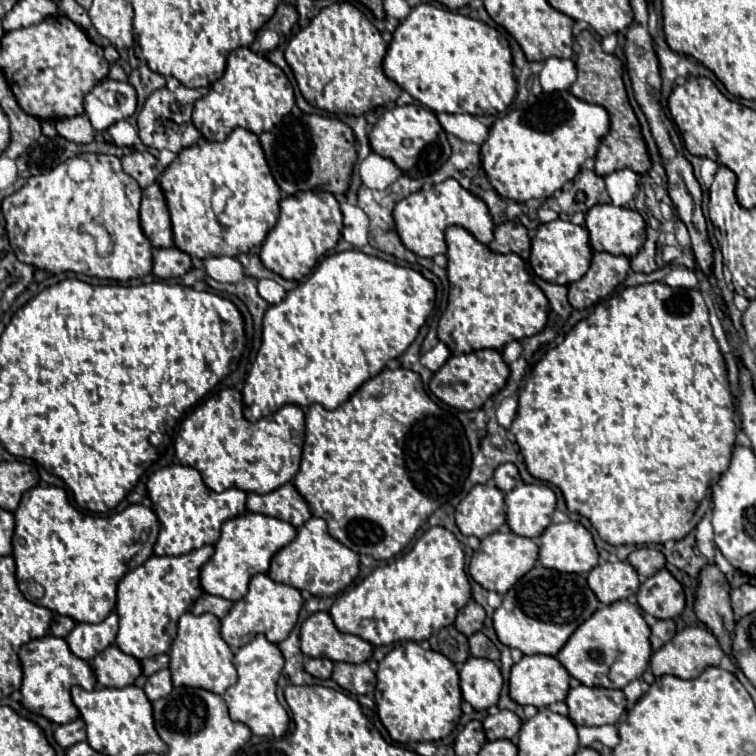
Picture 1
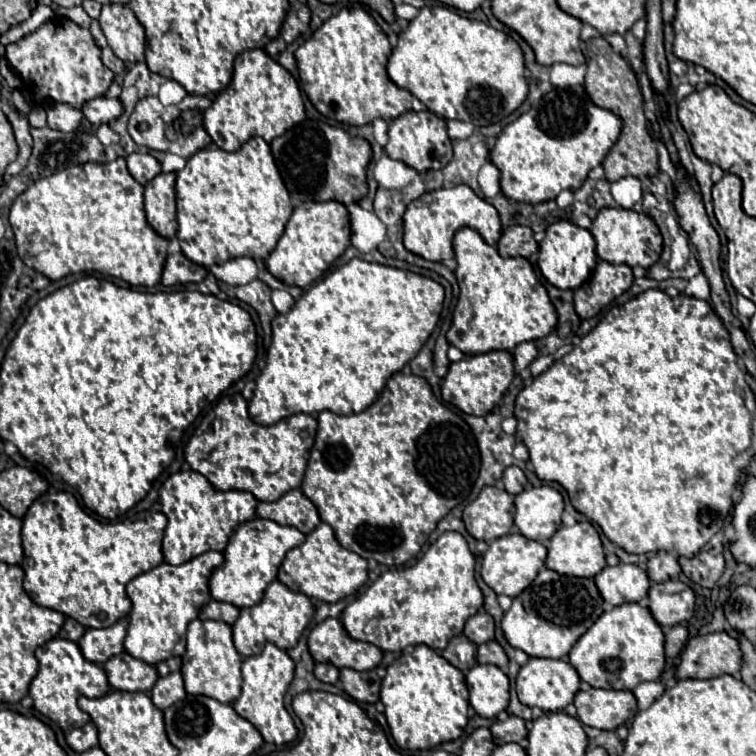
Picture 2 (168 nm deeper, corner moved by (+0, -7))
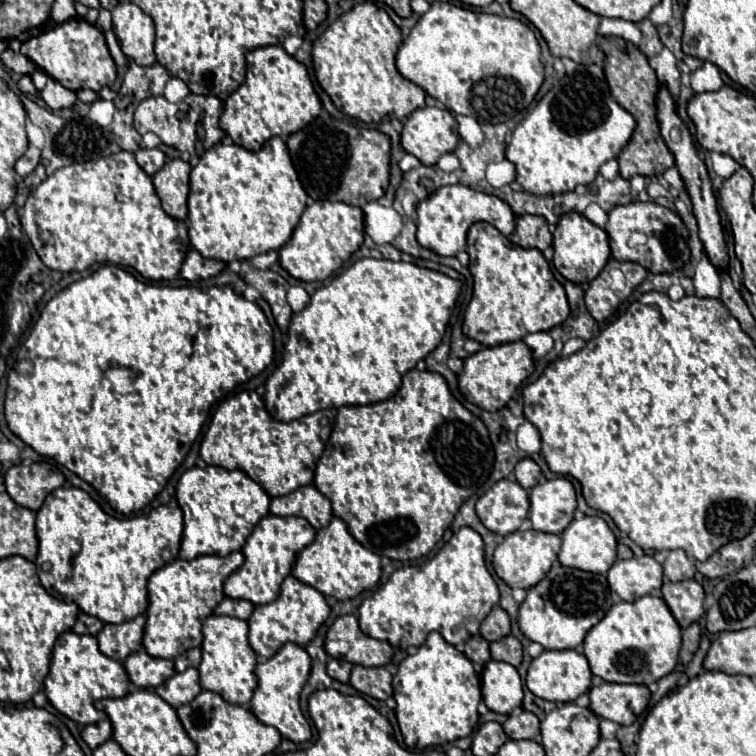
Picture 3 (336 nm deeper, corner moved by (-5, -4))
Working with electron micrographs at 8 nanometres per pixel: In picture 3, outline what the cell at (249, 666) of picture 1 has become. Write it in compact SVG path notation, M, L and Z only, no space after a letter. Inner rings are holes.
M294 643L282 645L270 659L260 661L256 665L258 687L254 689L254 695L250 701L250 711L264 725L278 729L284 739L290 739L294 743L302 743L302 741L308 741L312 737L310 725L304 719L300 705L298 705L300 691L308 679L308 673L310 673L310 657L306 655L306 651L300 645L294 645Z

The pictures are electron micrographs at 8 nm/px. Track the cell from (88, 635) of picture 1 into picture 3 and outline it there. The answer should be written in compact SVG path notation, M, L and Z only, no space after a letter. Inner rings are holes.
M138 615L124 623L104 625L102 631L96 635L100 651L114 661L124 661L130 653L142 651L144 621L146 617Z

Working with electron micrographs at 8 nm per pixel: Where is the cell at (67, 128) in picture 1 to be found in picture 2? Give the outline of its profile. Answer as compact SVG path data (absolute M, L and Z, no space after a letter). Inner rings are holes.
M47 102L47 122L51 128L61 130L61 132L73 132L81 124L81 110L73 108L71 104L57 104L57 102Z

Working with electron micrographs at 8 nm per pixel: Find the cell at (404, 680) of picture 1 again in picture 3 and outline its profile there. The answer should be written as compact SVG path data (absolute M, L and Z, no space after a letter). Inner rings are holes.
M430 633L414 655L400 661L392 687L396 719L410 749L454 743L460 737L468 737L478 723L478 703L482 699L480 677L472 663L456 647L448 645L440 633Z

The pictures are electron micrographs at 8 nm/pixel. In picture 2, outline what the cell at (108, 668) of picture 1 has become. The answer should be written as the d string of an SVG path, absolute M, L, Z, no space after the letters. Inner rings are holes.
M127 652L113 656L105 664L105 670L109 676L109 684L115 690L123 692L149 692L153 688L153 682L157 682L159 678L155 666L137 660Z

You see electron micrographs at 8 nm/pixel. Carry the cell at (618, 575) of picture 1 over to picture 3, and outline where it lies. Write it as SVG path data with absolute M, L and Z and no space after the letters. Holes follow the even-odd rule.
M650 557L616 561L608 571L608 585L622 601L634 601L662 585L662 565Z

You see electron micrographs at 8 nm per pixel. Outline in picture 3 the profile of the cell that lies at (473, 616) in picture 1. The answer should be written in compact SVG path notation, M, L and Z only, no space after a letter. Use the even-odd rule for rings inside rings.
M494 607L480 625L480 635L486 641L498 641L510 633L510 617L502 607Z

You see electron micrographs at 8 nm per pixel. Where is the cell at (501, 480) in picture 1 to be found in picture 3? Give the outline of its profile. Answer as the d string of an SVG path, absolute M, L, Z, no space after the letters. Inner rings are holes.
M522 459L516 469L514 469L514 475L516 475L516 481L526 489L530 491L538 479L540 479L540 467L532 461L532 459Z

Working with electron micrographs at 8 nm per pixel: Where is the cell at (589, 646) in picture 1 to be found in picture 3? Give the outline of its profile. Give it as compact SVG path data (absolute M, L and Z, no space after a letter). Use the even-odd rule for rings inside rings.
M644 595L632 603L612 605L604 619L588 631L582 647L592 675L608 683L650 685L674 671L680 653L680 627L660 597Z

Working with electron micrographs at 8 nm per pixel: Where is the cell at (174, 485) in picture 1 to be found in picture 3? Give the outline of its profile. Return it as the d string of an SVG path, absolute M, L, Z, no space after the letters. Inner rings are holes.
M192 467L188 469L176 485L176 501L184 513L184 531L180 541L180 559L196 559L198 555L228 555L240 551L246 537L252 533L254 525L268 515L270 497L242 471L226 471L222 467Z

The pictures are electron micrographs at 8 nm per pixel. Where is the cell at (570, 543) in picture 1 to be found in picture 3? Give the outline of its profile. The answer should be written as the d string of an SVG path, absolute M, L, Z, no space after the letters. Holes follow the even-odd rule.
M576 508L572 523L562 533L562 549L558 561L564 567L574 567L590 573L606 573L616 561L616 537L602 517L582 517L585 514Z

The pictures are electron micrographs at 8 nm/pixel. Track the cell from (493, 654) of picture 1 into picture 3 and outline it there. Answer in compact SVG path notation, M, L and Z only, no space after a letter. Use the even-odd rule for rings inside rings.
M506 635L498 641L492 641L490 643L490 653L496 661L506 661L514 667L518 667L520 661L522 661L522 645L512 635Z

